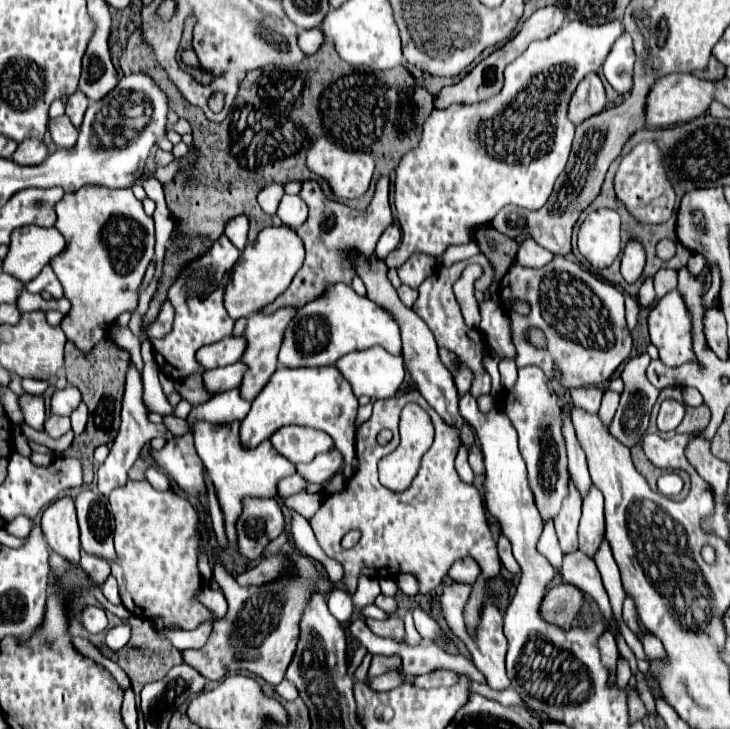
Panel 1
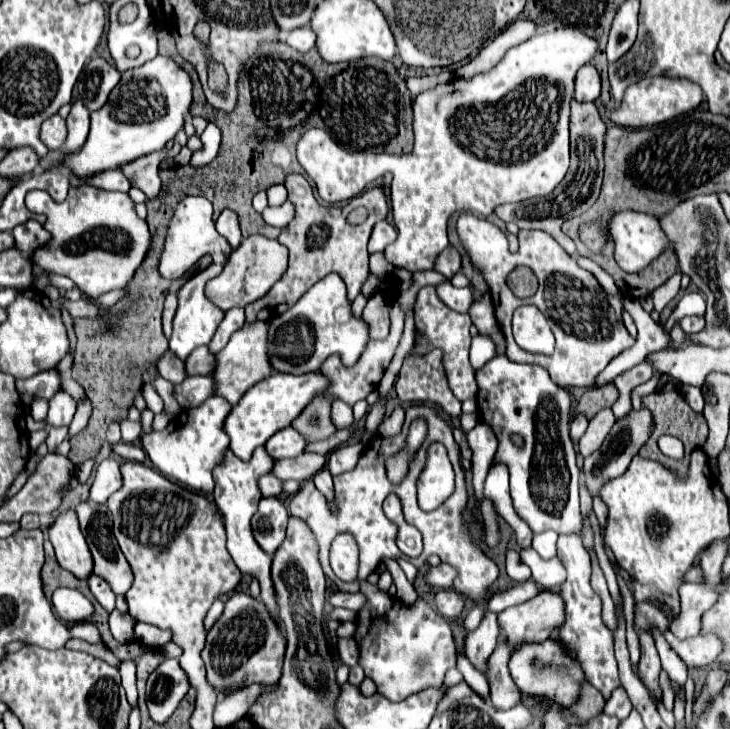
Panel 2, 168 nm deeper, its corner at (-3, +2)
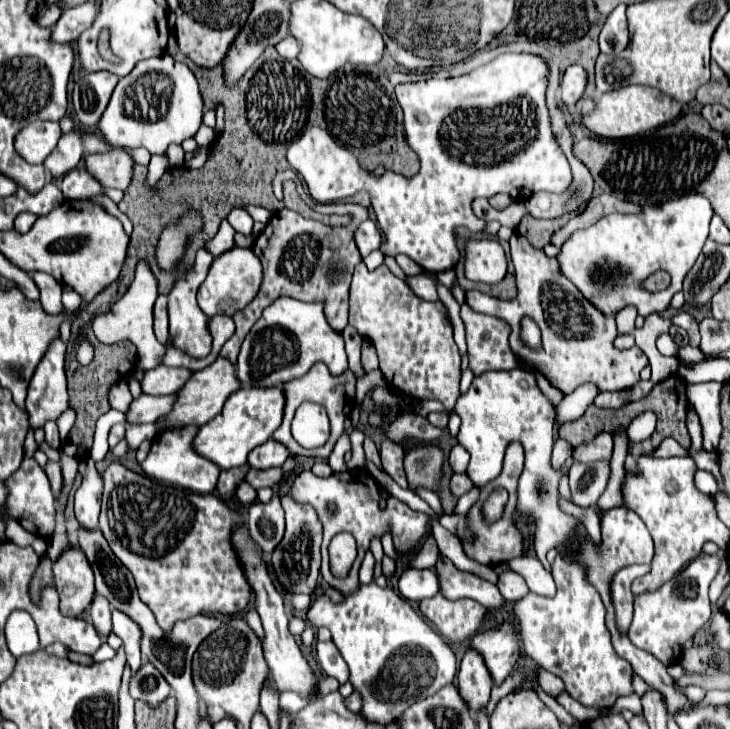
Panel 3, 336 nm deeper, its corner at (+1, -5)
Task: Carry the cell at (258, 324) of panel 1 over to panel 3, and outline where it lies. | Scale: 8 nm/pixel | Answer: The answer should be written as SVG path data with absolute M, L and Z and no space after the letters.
M222 357L216 359L216 361L214 361L212 365L208 365L206 369L196 371L196 373L184 383L184 387L176 393L174 407L172 407L170 415L164 417L164 425L160 427L160 425L156 423L158 433L160 433L162 429L180 429L180 427L186 427L186 425L196 425L196 427L200 427L202 423L208 423L214 415L218 415L218 411L222 411L224 399L228 399L238 387L240 387L240 383L238 383L234 365L232 365L232 363L226 363L226 359L222 359Z

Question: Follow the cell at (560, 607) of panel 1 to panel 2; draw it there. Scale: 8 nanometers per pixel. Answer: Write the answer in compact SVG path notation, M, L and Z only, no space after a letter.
M542 590L532 600L498 614L500 630L512 648L522 642L542 642L554 636L564 624L564 618L564 600L558 592L550 590Z

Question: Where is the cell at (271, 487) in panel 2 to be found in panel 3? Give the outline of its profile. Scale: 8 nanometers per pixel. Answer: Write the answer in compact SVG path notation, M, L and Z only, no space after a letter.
M242 481L242 483L238 485L238 489L236 489L236 499L246 507L246 505L250 505L250 503L256 501L256 489L250 487L250 485L246 485L246 483Z

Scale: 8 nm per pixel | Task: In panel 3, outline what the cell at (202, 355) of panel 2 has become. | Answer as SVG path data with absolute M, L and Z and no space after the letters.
M154 367L150 371L144 371L142 377L142 393L146 395L172 395L176 393L186 379L190 379L192 371L184 367Z

